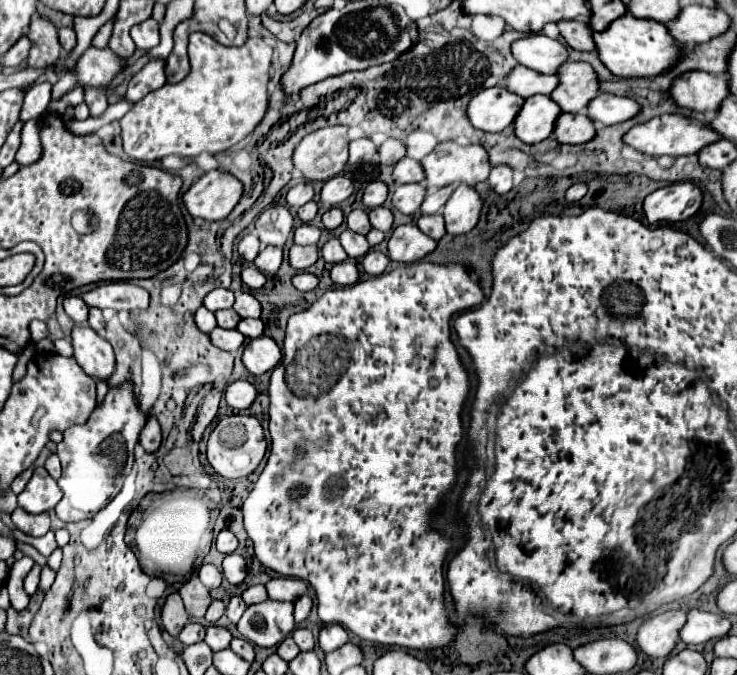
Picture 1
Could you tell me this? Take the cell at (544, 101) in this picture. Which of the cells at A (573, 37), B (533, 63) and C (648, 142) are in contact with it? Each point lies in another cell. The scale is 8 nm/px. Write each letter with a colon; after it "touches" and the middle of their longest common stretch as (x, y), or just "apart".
A: apart
B: apart
C: apart

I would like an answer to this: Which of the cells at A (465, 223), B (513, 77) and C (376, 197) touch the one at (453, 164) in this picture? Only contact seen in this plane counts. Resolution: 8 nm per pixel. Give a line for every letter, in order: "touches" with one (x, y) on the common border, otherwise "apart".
A: touches (468, 184)
B: apart
C: apart

